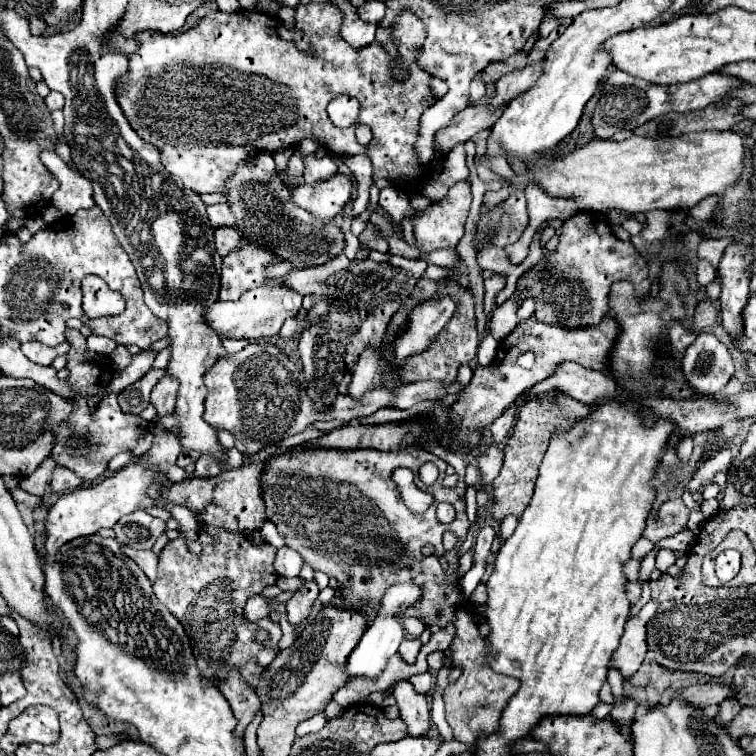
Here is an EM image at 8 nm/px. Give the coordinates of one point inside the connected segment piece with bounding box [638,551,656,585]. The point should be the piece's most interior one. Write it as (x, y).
(648, 563)

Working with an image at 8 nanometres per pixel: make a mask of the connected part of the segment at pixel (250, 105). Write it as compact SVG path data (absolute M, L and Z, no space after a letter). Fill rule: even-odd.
M309 3L309 5L299 5L297 9L297 15L295 15L297 23L295 23L295 29L305 33L309 39L311 39L311 51L309 53L301 53L295 43L293 43L293 33L289 29L285 29L281 23L275 23L275 25L269 25L269 17L261 11L247 11L247 9L239 9L235 13L223 13L223 11L209 11L203 19L199 19L199 23L187 31L177 31L175 35L159 35L157 31L143 31L143 35L135 35L135 41L137 41L137 51L127 55L129 59L129 65L127 65L127 71L123 73L123 79L119 79L121 83L115 85L115 91L117 91L117 99L119 99L119 107L125 111L123 115L127 117L127 121L131 123L131 127L135 129L135 133L145 141L145 143L151 143L153 147L159 147L159 153L161 153L161 161L165 165L165 169L179 177L183 181L183 185L195 193L223 193L225 189L225 179L235 171L237 163L241 163L243 159L249 157L249 151L251 147L253 149L261 149L261 151L281 151L281 149L287 149L287 147L297 147L305 137L311 137L311 139L317 139L327 151L333 151L335 155L343 157L343 155L357 155L357 153L369 153L371 161L373 161L373 179L391 179L395 181L397 185L401 185L403 191L415 191L415 185L423 179L423 173L425 169L419 165L419 159L415 157L415 151L413 151L413 143L417 141L417 133L419 133L419 119L421 115L428 107L431 107L435 103L433 95L431 95L431 89L429 89L429 75L419 69L419 65L415 65L415 51L413 51L413 43L423 43L425 39L425 27L423 23L409 15L407 11L401 13L393 25L391 25L391 39L393 43L397 45L401 57L403 57L403 63L409 67L409 79L407 81L393 81L391 79L391 67L389 67L389 57L387 53L383 51L383 47L379 43L371 43L367 47L361 47L361 49L353 49L347 41L341 39L339 35L339 29L341 29L341 21L343 21L343 15L341 11L333 5L333 3ZM337 95L349 95L349 97L355 97L361 105L361 111L359 111L359 119L355 125L367 125L371 131L373 131L373 139L367 147L361 147L355 139L355 125L353 127L347 127L347 129L337 129L331 125L329 117L327 117L327 103L337 97Z

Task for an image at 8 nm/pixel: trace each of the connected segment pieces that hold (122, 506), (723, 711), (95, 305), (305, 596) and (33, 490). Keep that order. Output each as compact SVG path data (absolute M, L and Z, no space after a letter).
M133 457L129 465L117 471L113 477L107 477L103 483L61 495L45 519L45 561L53 563L55 551L59 551L63 543L69 543L69 539L93 535L103 527L113 527L123 515L139 509L147 501L147 487L153 481L167 483L163 475L155 475L153 471L139 465L139 457Z
M727 697L727 699L719 705L719 713L717 713L717 717L719 717L723 723L729 723L739 711L741 711L741 705L739 705L733 697Z
M95 275L83 279L83 309L87 317L103 317L103 315L119 315L125 311L125 299L107 287L107 283Z
M315 579L303 581L303 587L293 591L291 599L287 601L287 611L289 611L287 619L291 625L299 625L301 621L305 621L309 617L309 611L313 607L317 595L319 595L319 587L317 587Z
M47 457L47 459L41 463L41 467L39 467L31 477L27 475L27 477L19 479L19 487L21 487L23 491L31 493L31 495L41 497L41 495L49 489L49 481L51 481L53 469L55 469L55 461Z

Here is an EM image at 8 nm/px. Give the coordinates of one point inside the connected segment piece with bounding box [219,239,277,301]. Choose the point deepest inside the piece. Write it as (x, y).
(243, 269)

